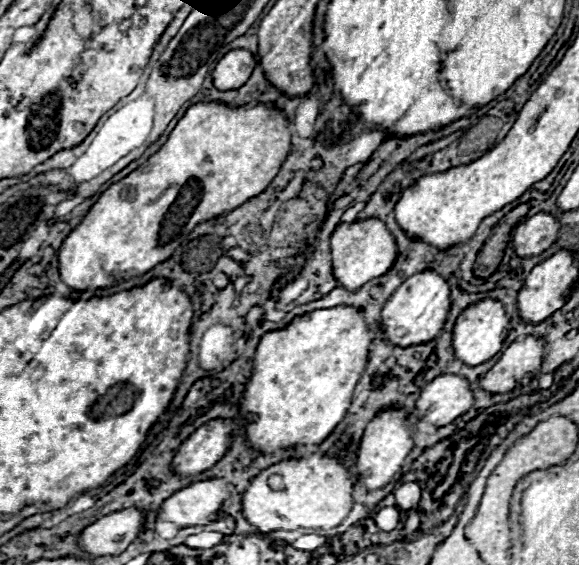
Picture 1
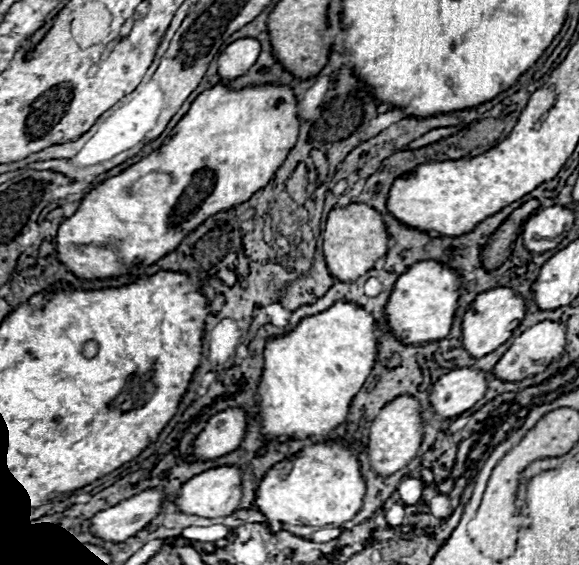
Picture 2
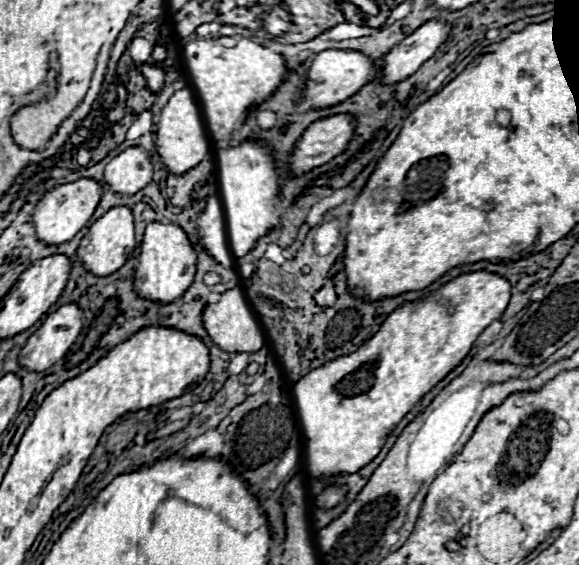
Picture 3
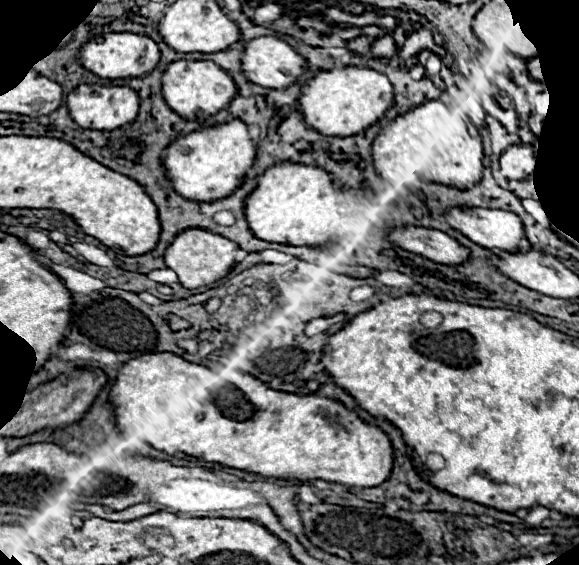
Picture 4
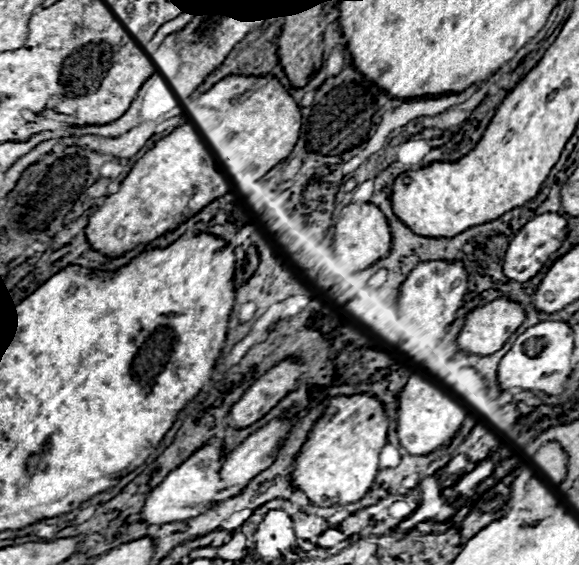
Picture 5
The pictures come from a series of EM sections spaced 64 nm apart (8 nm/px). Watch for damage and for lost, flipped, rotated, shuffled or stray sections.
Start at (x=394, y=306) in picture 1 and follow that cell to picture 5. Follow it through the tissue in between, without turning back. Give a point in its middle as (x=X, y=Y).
(x=432, y=296)

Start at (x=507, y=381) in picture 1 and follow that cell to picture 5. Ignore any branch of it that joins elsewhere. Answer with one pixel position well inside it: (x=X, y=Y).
(x=550, y=372)

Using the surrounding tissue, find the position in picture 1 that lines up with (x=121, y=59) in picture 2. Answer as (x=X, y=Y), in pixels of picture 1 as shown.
(x=118, y=58)

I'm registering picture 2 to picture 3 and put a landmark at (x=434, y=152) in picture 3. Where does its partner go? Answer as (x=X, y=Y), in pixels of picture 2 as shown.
(x=132, y=409)

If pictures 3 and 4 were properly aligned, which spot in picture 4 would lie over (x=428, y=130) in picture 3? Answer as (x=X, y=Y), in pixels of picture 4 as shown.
(x=505, y=332)

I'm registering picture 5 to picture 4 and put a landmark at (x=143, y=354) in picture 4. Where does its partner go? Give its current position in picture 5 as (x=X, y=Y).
(x=296, y=134)

